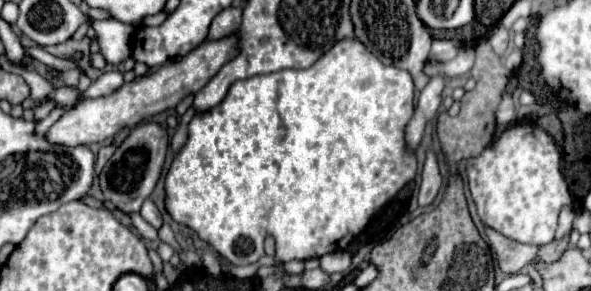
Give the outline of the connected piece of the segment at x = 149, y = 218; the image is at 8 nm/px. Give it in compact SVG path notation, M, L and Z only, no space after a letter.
M146 198L146 202L142 204L142 208L140 208L140 216L142 216L148 224L152 224L154 228L160 228L160 226L162 226L160 212L158 212L158 208L154 206L154 202L152 202L150 198Z

